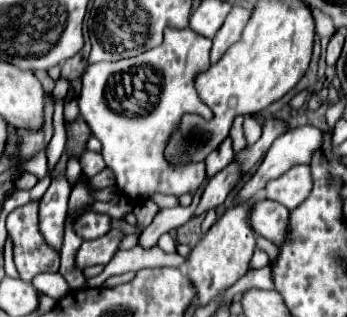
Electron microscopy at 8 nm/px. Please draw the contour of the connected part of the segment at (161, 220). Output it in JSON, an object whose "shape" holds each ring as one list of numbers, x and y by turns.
{"shape":[[204,185,194,193,194,199,192,199,192,205,190,207,174,207,174,209,160,209,160,213,154,217,154,221,142,231,140,235,140,245,142,247,154,247,154,243,158,241,158,237,162,233,168,233,170,229,174,227,180,227,184,225,186,221,192,219,194,211,196,211,196,205,200,203,200,193,204,191]]}

